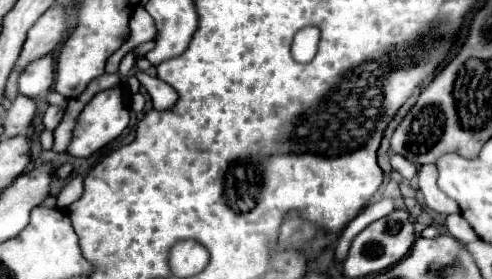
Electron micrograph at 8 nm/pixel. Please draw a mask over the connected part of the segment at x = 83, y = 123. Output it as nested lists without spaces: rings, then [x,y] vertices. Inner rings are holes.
[[[123,86],[110,88],[96,94],[79,114],[79,120],[77,120],[77,126],[73,132],[73,140],[67,148],[67,152],[73,156],[79,156],[79,158],[85,158],[85,156],[91,156],[93,152],[97,152],[99,148],[103,148],[105,144],[109,144],[111,140],[115,140],[129,124],[127,100],[129,100],[129,94]]]

